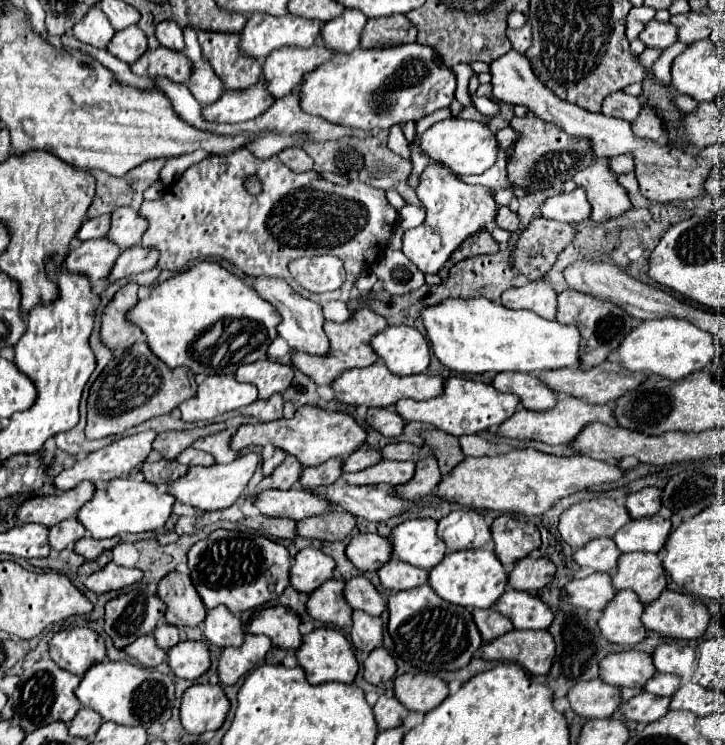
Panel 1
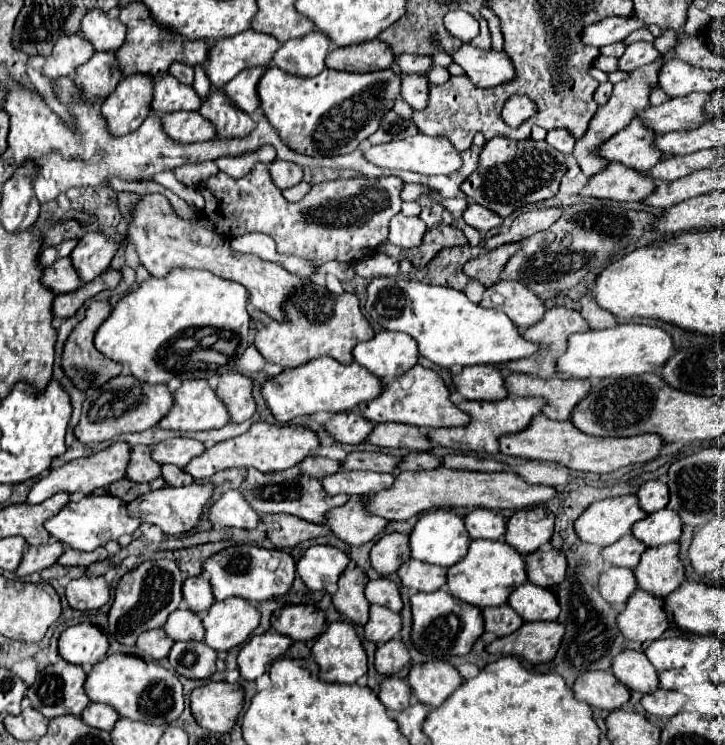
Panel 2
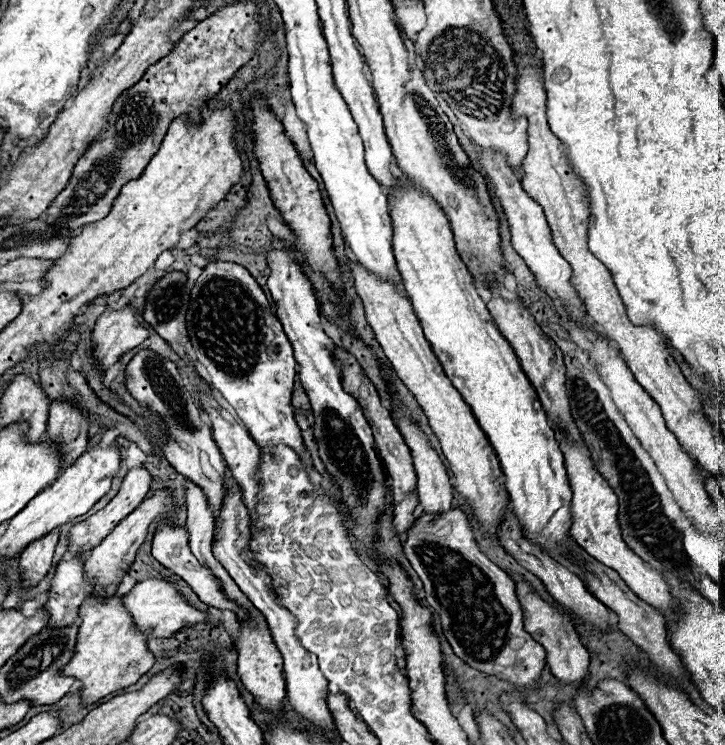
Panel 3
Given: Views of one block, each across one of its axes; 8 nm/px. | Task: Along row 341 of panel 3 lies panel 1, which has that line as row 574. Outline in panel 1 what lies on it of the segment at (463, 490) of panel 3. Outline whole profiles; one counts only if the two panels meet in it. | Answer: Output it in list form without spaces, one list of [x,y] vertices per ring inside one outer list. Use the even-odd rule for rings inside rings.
[[[392,556],[380,570],[378,570],[380,582],[386,590],[390,592],[400,592],[400,590],[410,590],[416,586],[426,584],[428,572],[422,568],[416,568],[412,564],[406,564]]]

